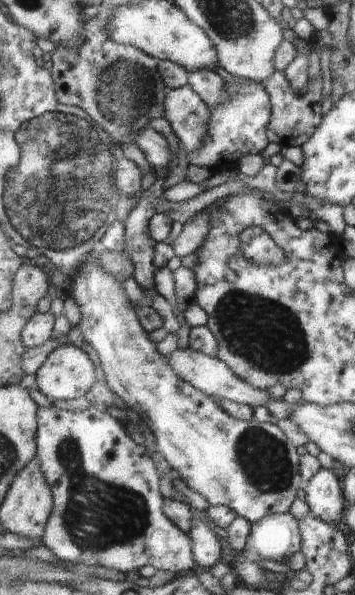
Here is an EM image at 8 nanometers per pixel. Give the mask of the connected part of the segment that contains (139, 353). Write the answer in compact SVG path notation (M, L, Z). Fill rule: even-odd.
M99 248L89 254L84 267L73 279L73 297L83 314L79 326L86 342L99 352L109 386L126 401L129 408L146 416L146 426L155 436L159 450L182 480L211 505L229 506L239 517L245 517L253 523L259 523L272 514L290 512L299 490L304 488L304 480L301 474L301 454L298 447L287 438L283 428L254 418L239 420L221 408L219 399L179 376L168 356L159 352L157 343L151 340L148 329L141 324L138 306L130 302L123 283L107 272Z

